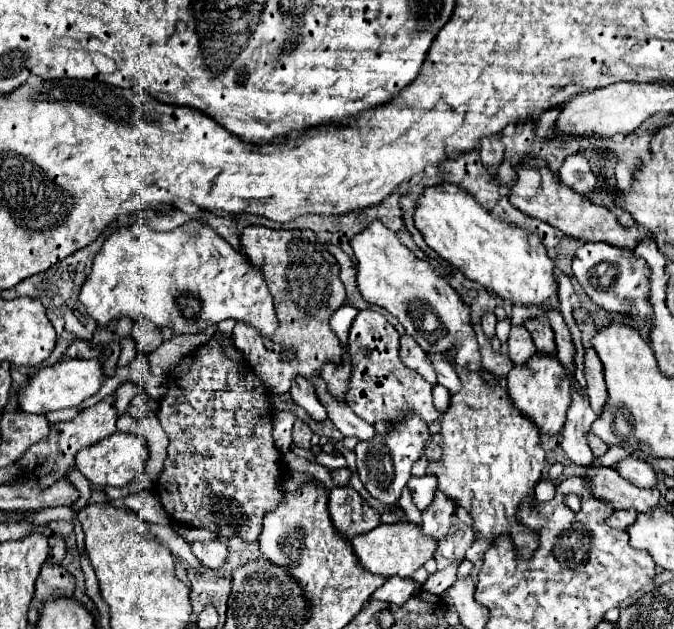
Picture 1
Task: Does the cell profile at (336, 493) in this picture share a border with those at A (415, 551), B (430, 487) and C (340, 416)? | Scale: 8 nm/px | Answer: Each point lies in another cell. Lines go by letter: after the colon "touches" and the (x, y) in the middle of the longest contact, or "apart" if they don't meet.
A: touches (365, 532)
B: apart
C: apart

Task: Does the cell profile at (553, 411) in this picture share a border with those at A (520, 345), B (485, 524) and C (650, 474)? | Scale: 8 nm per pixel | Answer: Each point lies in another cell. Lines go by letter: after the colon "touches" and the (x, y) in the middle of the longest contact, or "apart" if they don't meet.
A: touches (526, 361)
B: touches (521, 412)
C: apart

